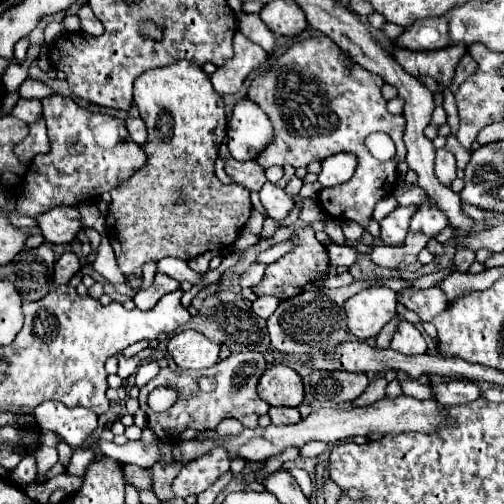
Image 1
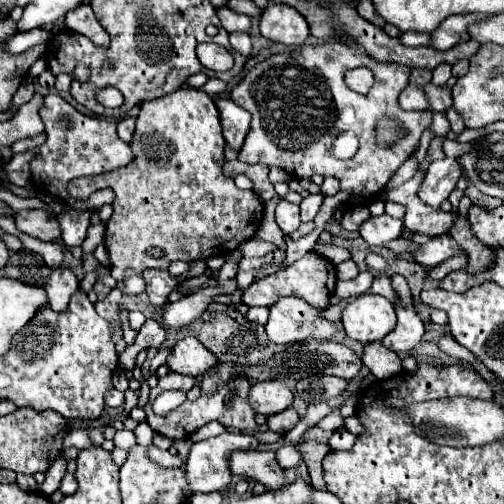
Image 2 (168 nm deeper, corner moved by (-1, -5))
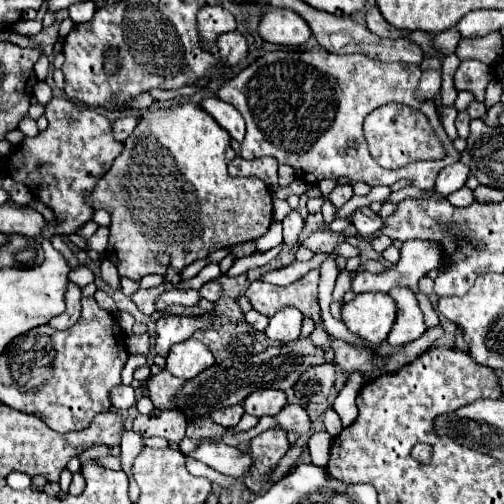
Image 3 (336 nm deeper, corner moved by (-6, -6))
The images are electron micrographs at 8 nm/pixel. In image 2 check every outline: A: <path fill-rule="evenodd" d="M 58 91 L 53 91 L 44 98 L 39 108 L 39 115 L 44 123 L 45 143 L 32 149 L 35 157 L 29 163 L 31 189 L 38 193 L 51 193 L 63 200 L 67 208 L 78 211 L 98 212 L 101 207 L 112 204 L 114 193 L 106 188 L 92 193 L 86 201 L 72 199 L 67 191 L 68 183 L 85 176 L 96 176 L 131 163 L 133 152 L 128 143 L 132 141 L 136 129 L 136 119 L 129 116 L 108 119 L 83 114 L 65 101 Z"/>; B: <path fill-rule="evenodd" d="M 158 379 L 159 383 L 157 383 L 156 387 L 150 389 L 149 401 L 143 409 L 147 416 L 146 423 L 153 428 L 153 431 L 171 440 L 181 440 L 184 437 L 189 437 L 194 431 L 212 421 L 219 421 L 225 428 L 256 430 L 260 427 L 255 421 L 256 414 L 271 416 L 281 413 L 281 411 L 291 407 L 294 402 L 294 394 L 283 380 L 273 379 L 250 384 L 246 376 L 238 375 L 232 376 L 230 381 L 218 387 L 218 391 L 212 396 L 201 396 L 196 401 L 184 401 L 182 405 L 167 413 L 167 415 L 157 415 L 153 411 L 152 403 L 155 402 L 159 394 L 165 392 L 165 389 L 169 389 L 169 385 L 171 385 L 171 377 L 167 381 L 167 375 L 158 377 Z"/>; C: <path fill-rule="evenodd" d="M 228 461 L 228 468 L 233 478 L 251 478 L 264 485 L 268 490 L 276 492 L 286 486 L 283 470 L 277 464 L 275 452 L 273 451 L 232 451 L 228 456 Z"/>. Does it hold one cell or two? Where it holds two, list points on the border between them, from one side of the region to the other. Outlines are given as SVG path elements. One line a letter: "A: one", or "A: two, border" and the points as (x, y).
A: two, border (116, 121), (116, 134), (127, 144)
B: two, border (252, 384), (248, 390), (248, 402), (255, 414)
C: one

